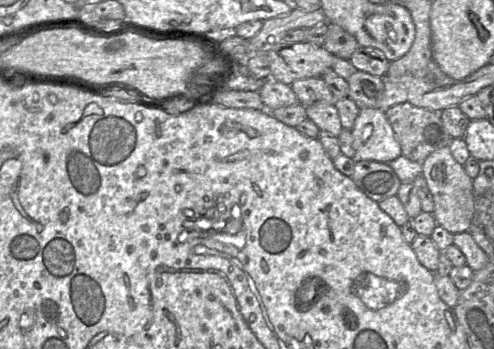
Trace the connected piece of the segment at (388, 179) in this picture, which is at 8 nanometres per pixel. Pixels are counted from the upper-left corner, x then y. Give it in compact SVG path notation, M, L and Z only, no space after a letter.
M374 160L355 162L351 178L369 198L376 202L396 195L402 183L387 163Z

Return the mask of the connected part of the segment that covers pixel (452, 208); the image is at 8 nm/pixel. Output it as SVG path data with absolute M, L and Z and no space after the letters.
M449 146L437 149L422 162L422 175L433 196L433 216L437 225L452 234L468 231L474 218L474 193L471 179L452 156Z

